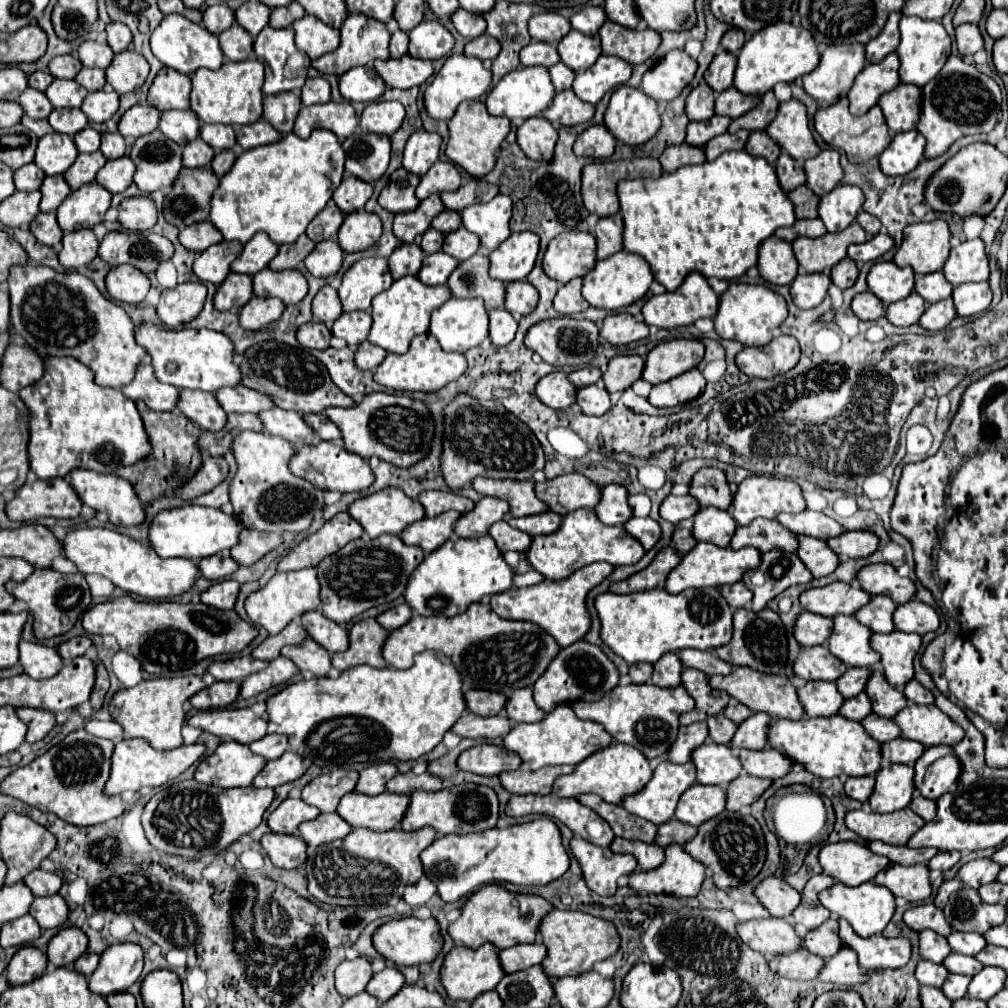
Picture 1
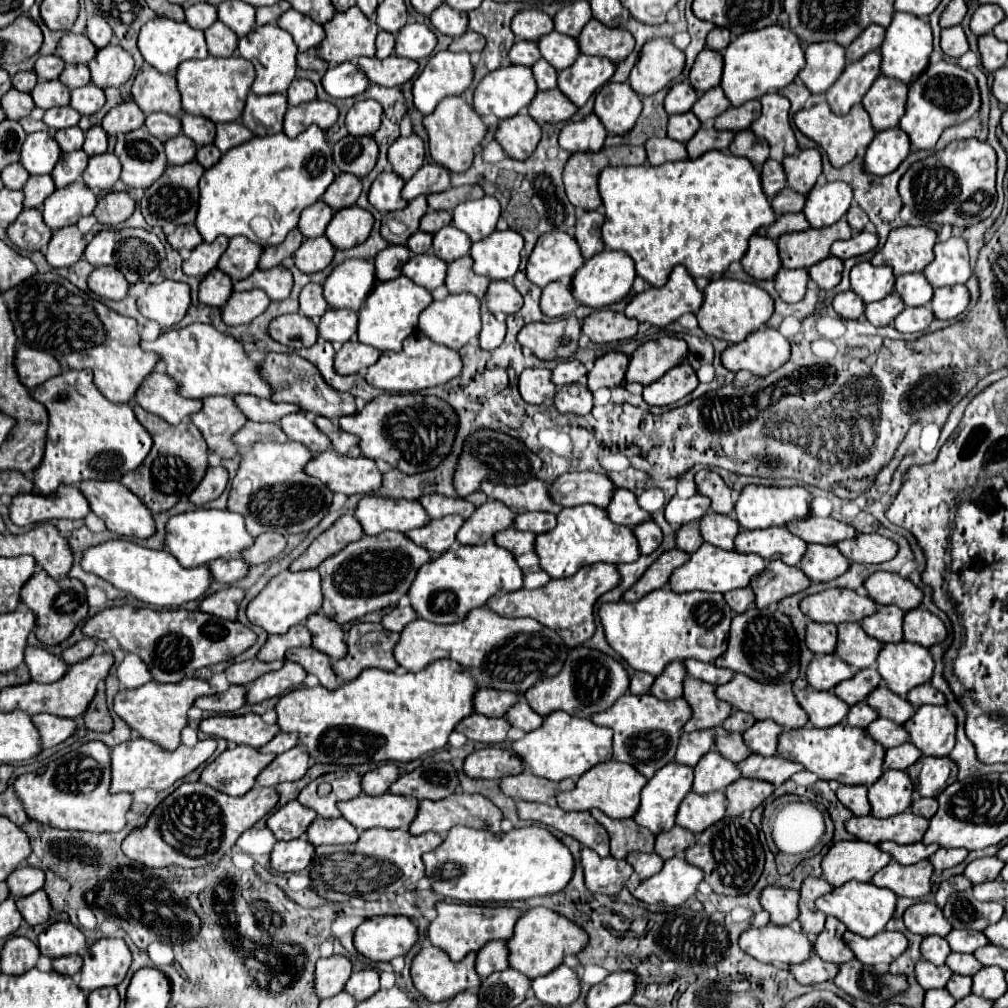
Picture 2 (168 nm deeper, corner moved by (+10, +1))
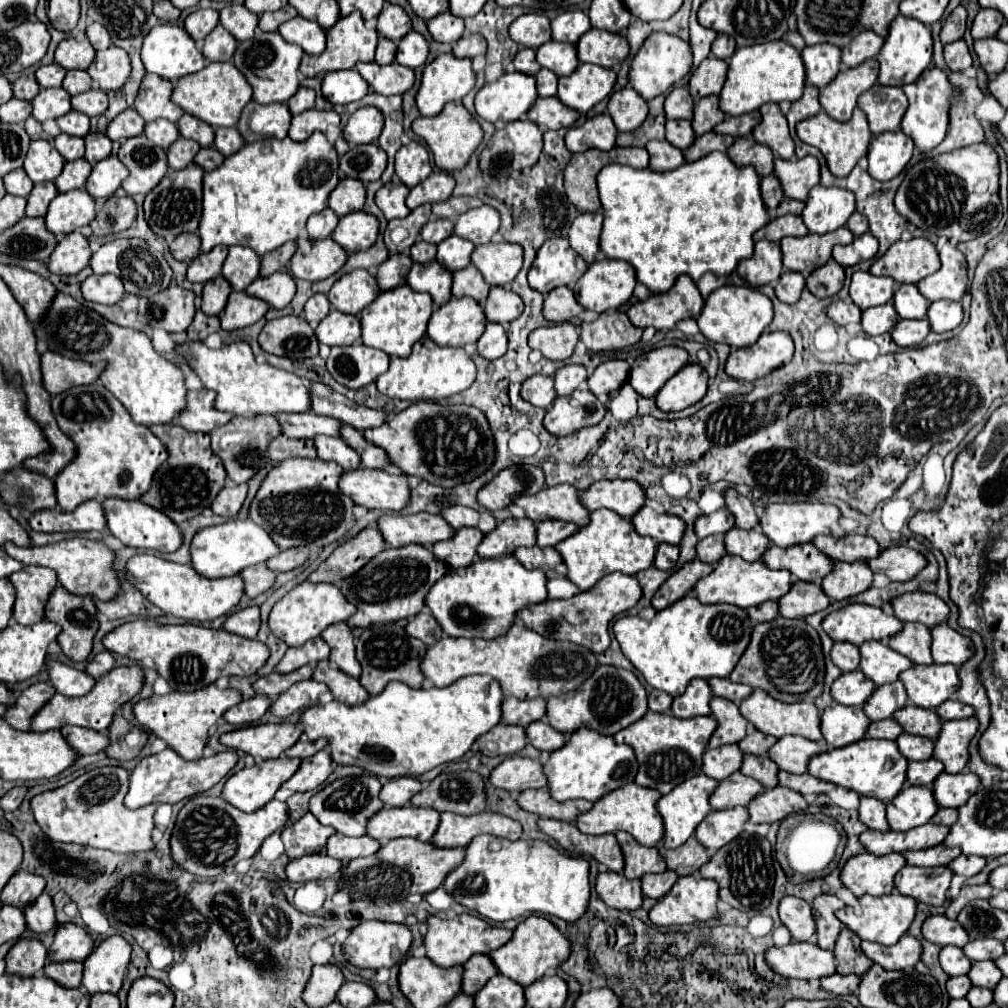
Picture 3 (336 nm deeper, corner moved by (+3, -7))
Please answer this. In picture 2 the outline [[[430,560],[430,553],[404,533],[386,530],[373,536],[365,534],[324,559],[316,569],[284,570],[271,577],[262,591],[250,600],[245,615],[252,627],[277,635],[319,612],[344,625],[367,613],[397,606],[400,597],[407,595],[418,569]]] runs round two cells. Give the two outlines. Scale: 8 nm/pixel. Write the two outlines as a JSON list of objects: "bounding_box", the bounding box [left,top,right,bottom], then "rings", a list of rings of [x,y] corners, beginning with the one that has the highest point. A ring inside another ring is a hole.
[{"bounding_box":[317,530,430,625],"rings":[[[386,530],[378,535],[362,535],[324,559],[317,567],[323,595],[321,612],[339,625],[344,625],[361,619],[367,613],[385,607],[394,608],[400,597],[407,595],[418,569],[430,560],[430,553],[414,544],[404,533]]]},{"bounding_box":[245,569,323,634],"rings":[[[307,569],[304,571],[293,572],[284,570],[268,580],[267,585],[250,600],[246,606],[245,615],[256,629],[264,629],[268,634],[283,634],[296,624],[306,622],[308,616],[321,612],[323,595],[321,591],[321,577],[318,569]]]}]

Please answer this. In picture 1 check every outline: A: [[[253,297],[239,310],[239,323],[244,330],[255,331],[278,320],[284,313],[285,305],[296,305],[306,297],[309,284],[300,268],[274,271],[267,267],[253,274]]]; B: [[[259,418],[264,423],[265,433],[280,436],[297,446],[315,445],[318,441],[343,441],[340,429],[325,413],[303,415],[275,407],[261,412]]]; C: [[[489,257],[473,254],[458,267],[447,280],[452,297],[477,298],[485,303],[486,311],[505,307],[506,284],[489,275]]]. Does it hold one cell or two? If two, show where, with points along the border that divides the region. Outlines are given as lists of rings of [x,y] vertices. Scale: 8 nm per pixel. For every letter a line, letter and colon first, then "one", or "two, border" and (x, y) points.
A: two, border (253, 296), (275, 296), (284, 305)
B: two, border (304, 415), (303, 419), (316, 434), (318, 440)
C: one

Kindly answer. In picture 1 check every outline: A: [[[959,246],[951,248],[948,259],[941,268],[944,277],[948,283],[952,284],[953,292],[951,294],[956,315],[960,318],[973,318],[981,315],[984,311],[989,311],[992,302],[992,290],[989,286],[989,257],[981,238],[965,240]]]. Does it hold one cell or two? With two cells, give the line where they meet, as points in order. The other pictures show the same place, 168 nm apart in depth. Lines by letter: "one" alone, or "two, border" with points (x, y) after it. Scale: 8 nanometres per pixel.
A: two, border (986, 281), (965, 282), (953, 287)

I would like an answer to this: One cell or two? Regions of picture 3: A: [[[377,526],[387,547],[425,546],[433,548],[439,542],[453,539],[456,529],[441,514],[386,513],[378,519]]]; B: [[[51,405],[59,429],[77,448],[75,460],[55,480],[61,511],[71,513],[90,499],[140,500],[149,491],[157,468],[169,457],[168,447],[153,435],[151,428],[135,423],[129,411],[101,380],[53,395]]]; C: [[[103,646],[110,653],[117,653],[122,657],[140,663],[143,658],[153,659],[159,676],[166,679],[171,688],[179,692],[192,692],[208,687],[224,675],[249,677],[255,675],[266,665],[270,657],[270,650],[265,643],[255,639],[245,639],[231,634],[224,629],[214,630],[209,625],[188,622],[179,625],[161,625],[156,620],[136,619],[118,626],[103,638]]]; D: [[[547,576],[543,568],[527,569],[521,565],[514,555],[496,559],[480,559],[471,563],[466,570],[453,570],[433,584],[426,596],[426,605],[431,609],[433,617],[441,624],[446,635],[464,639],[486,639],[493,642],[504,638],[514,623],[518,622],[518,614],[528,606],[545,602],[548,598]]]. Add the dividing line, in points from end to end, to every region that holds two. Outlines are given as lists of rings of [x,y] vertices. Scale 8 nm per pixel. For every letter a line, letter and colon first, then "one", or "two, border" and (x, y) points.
A: one
B: one
C: one
D: one

